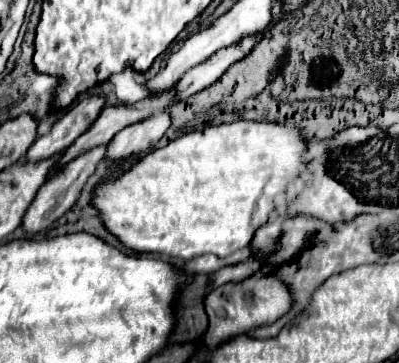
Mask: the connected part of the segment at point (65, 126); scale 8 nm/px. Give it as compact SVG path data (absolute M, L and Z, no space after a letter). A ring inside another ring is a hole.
M87 97L75 107L71 107L55 125L53 129L37 139L23 161L45 161L47 157L53 157L67 149L81 133L87 131L87 127L97 119L97 115L103 109L103 99L101 97Z

